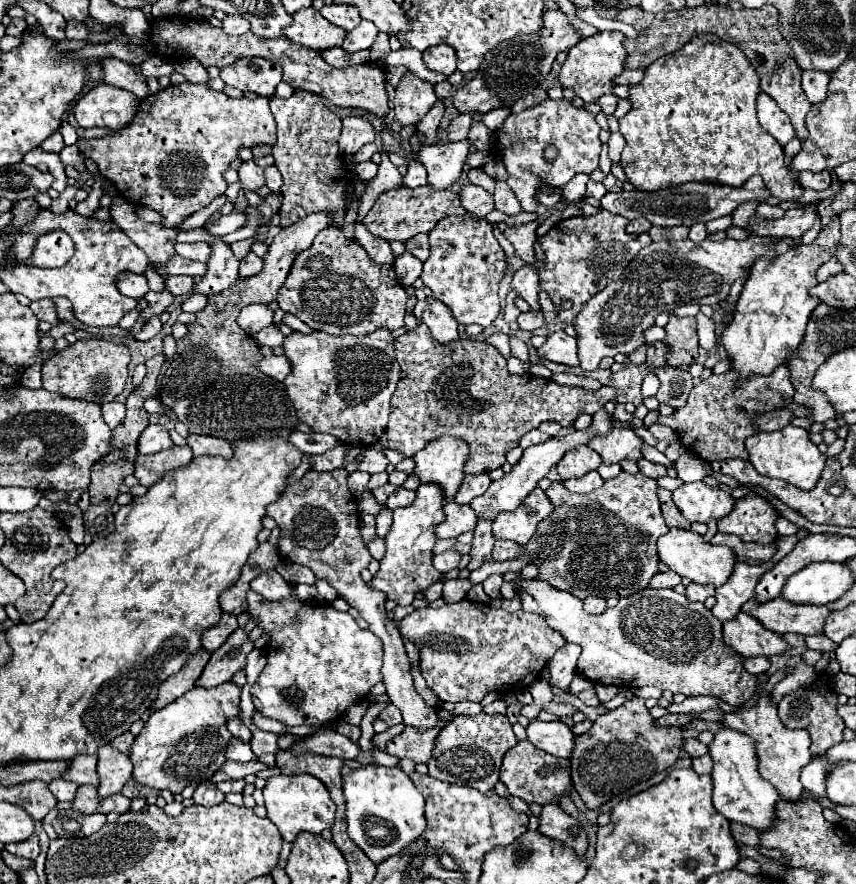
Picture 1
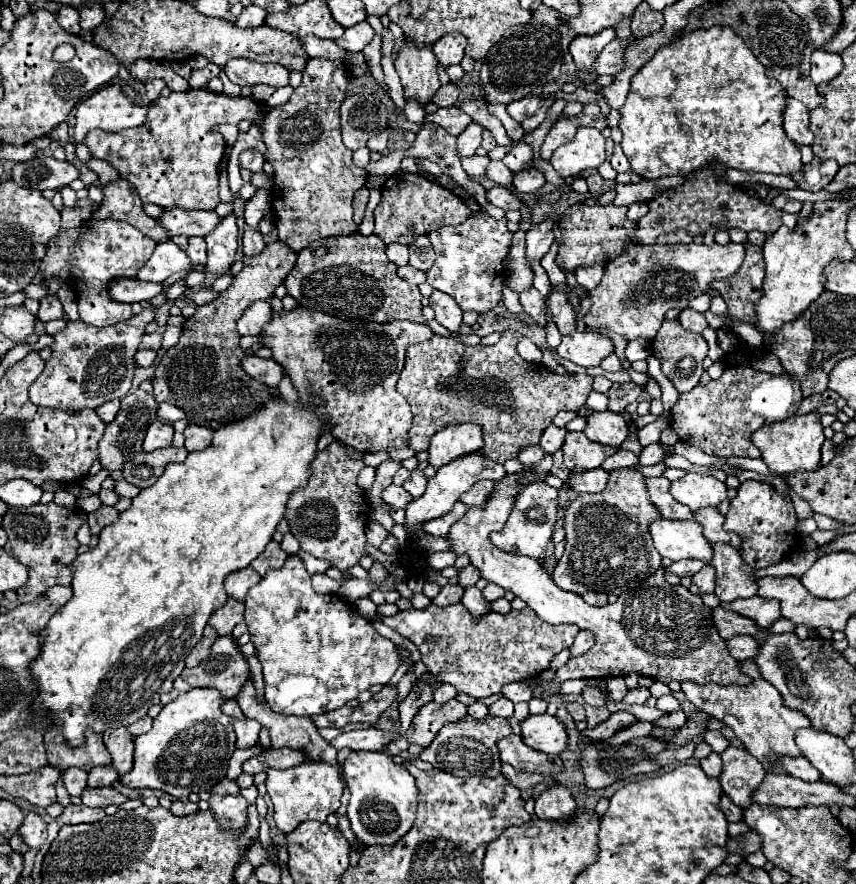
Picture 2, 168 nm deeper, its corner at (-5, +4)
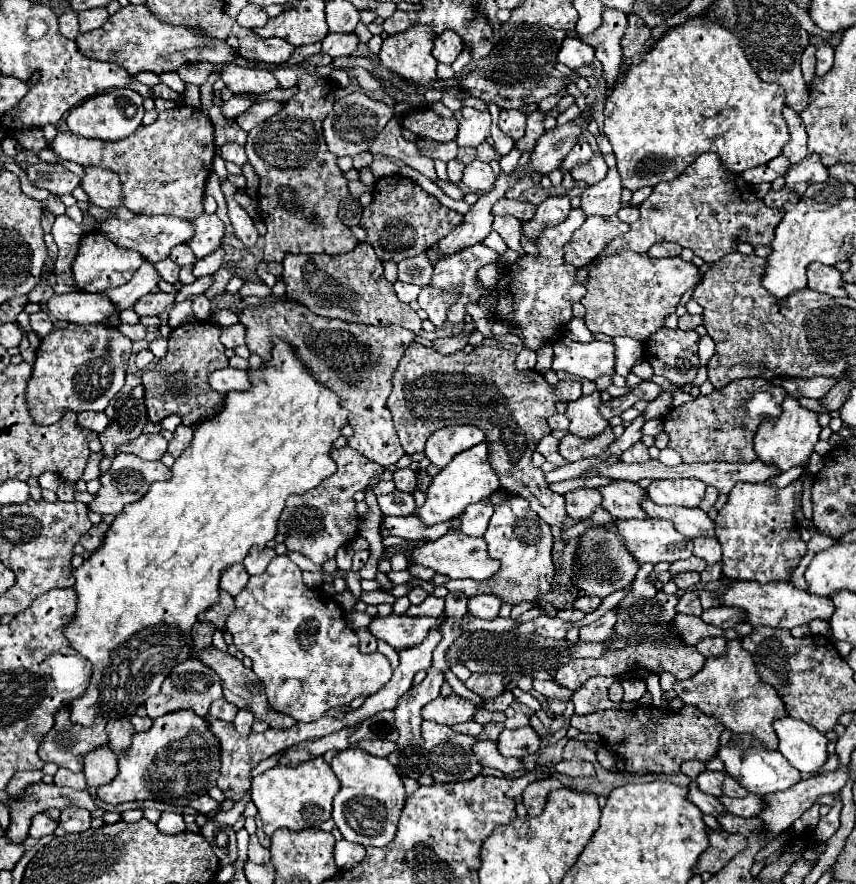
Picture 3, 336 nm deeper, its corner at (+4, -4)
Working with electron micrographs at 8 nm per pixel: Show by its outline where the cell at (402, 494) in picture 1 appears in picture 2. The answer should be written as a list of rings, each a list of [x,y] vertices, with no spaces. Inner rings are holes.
[[[414,469],[410,473],[410,479],[404,481],[404,489],[412,495],[412,497],[420,497],[424,491],[426,491],[426,483],[428,479],[424,477],[424,473],[420,469]]]

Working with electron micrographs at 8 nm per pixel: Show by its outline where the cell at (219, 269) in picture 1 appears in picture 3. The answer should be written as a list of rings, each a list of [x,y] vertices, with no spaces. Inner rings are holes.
[[[201,215],[199,219],[191,221],[195,227],[195,235],[189,241],[189,247],[197,255],[197,259],[205,259],[213,251],[217,251],[223,245],[225,237],[225,225],[217,215]]]

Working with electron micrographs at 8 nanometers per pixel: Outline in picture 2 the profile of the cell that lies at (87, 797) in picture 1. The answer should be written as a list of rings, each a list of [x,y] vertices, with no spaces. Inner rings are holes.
[[[112,765],[96,767],[88,773],[88,787],[106,787],[106,785],[112,785],[116,779],[118,779],[118,775]]]

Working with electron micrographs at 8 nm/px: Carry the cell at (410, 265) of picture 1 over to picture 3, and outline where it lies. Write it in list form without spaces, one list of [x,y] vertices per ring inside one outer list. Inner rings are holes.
[[[395,281],[395,283],[393,283],[393,287],[395,287],[397,297],[399,297],[403,303],[417,301],[417,295],[419,295],[419,291],[421,291],[421,287],[411,285],[411,283],[403,283],[403,281]]]

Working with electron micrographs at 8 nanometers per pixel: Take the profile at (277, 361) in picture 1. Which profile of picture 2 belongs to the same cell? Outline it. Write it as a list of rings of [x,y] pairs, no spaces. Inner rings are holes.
[[[256,355],[244,357],[244,363],[240,363],[240,365],[246,375],[250,375],[252,379],[256,379],[268,387],[278,387],[282,373],[284,373],[284,369],[274,359],[262,359]]]

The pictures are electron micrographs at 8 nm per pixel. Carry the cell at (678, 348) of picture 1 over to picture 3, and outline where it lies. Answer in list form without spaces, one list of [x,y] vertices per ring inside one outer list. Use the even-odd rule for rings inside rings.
[[[685,313],[683,317],[679,317],[679,329],[683,329],[683,331],[695,329],[695,327],[701,325],[701,321],[703,321],[701,315],[689,315],[689,313]]]

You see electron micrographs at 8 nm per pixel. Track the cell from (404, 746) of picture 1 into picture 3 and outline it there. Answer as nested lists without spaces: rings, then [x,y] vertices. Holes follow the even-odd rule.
[[[453,693],[451,697],[437,697],[435,701],[427,703],[421,709],[421,717],[433,719],[445,725],[455,725],[455,723],[469,721],[473,717],[473,711],[475,711],[475,705],[471,701]]]

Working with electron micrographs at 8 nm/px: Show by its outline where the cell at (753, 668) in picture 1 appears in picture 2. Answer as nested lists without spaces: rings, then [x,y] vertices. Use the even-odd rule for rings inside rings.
[[[734,635],[732,639],[728,639],[728,651],[736,661],[744,661],[744,659],[752,659],[758,651],[758,643],[754,637],[748,635]]]

